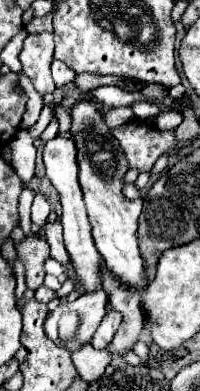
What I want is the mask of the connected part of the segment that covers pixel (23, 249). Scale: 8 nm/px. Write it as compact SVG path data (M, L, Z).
M24 238L16 246L18 258L26 268L26 286L36 290L44 282L44 260L50 256L50 248L42 238Z

